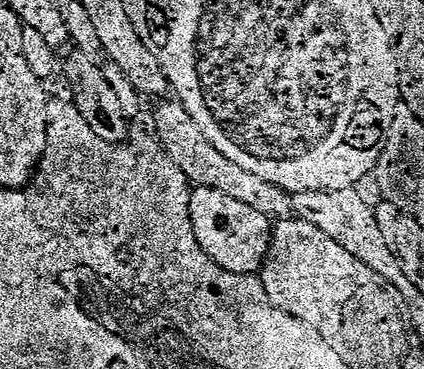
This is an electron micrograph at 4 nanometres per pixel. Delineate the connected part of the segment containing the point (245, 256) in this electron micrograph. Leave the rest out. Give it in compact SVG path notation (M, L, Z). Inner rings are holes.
M195 187L190 194L189 222L196 234L198 244L216 266L237 276L261 273L262 263L270 249L271 217L260 214L248 202L232 198L220 190Z

